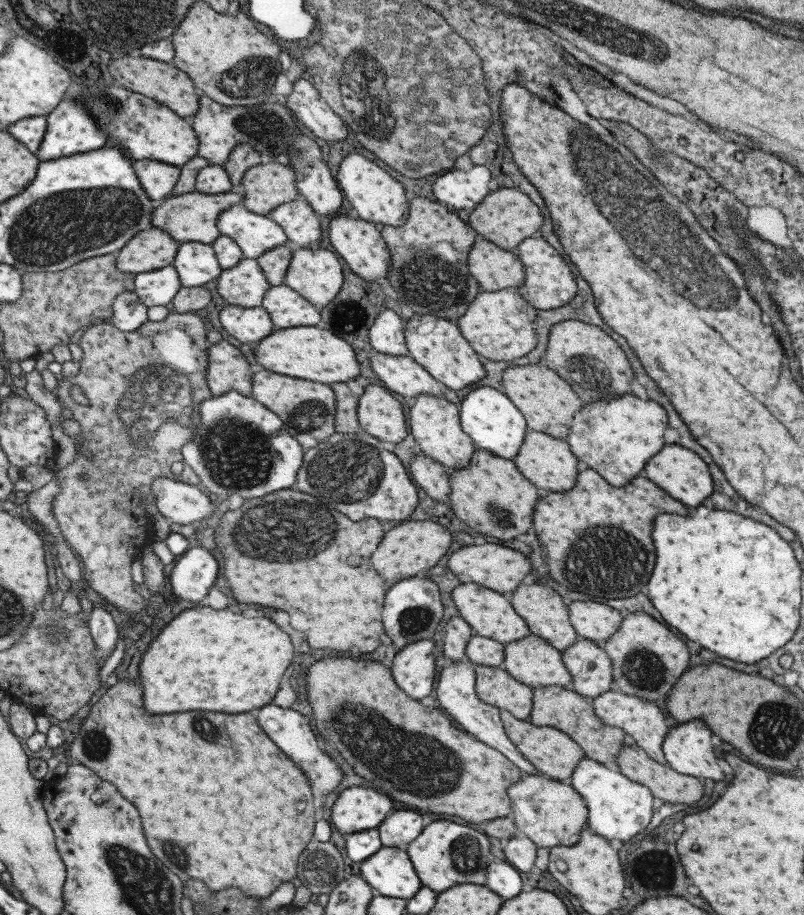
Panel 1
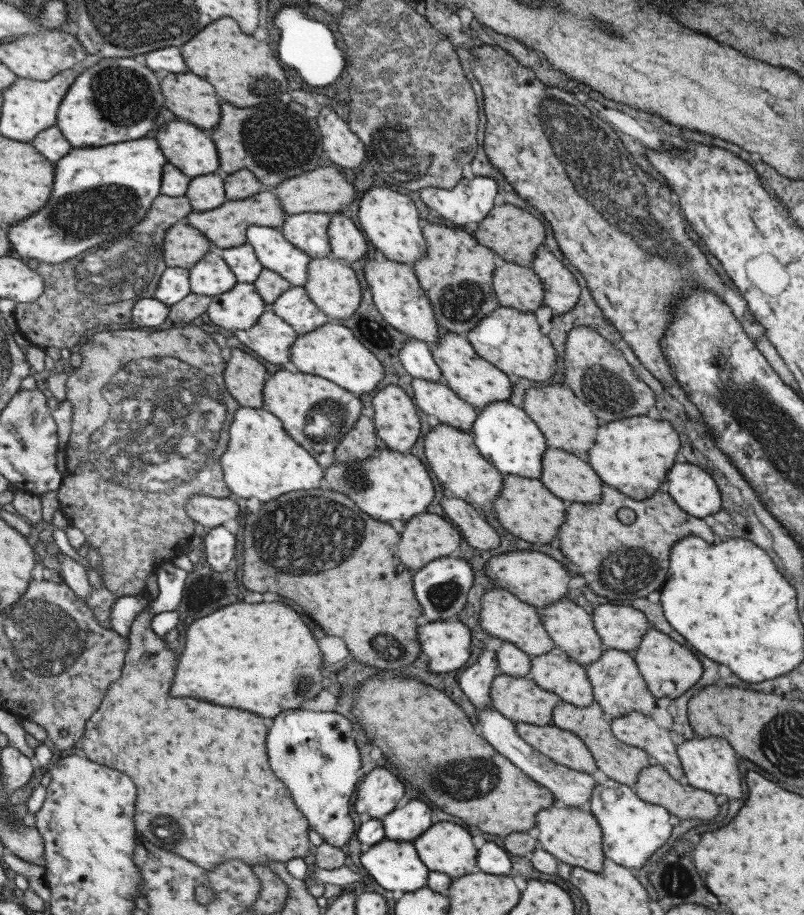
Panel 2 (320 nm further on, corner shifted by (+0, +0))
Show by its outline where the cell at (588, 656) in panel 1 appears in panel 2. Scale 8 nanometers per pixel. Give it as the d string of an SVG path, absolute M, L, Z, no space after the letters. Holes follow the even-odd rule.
M604 649L597 661L585 666L586 677L592 686L594 702L608 718L619 718L636 710L650 716L656 698L647 690L646 682L635 665L632 654L617 649Z

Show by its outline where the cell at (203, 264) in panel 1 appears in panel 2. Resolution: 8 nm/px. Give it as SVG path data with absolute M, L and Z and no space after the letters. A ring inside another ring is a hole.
M206 252L189 270L188 281L191 293L212 297L231 290L236 278L219 256Z

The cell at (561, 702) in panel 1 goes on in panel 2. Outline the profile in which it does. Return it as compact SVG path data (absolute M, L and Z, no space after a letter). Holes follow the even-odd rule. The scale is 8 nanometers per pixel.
M560 701L553 707L551 724L579 737L592 754L596 767L611 780L619 781L621 784L631 787L637 782L638 772L647 768L648 754L644 750L629 746L613 737L613 734L610 733L608 716L603 714L600 706L595 702L579 708Z

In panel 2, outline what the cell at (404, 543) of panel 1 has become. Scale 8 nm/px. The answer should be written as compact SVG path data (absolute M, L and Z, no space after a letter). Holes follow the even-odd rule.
M416 514L405 524L395 556L409 568L421 568L433 558L447 557L463 542L455 528L437 514Z

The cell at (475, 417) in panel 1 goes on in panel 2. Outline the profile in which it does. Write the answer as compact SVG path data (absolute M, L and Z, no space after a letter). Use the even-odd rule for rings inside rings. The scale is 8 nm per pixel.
M508 400L490 402L477 414L470 430L479 454L503 475L514 474L538 479L541 474L541 454L545 452L546 440L537 425L522 409Z

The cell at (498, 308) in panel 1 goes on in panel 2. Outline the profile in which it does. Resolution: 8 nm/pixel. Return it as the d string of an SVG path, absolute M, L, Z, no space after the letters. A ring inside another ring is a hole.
M498 306L467 331L468 343L487 362L506 375L513 374L527 380L547 380L553 374L555 349L546 335L541 334L533 313L521 312L508 306Z

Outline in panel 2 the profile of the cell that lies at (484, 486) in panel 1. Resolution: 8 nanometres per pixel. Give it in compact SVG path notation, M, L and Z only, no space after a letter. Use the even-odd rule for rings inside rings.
M505 474L501 492L493 501L491 510L493 512L490 514L501 526L519 540L533 544L548 544L558 533L557 528L563 524L568 507L566 502L551 494L539 479Z

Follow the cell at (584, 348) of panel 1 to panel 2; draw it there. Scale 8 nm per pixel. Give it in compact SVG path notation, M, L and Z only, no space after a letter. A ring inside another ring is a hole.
M577 326L567 334L564 344L565 384L585 406L603 422L647 414L656 402L653 391L635 374L622 352L589 327Z

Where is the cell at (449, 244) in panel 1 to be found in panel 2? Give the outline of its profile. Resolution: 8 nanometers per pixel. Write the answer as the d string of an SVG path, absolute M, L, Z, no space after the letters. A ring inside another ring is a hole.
M431 223L421 225L426 253L413 263L420 287L428 296L436 321L443 330L459 334L471 330L482 318L500 306L492 289L492 274L495 269L493 251L476 243L461 229L453 230L444 225Z

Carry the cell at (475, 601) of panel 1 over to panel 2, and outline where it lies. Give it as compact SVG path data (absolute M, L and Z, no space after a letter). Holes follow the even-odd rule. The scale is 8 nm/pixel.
M493 588L482 594L479 600L479 627L492 637L513 643L528 656L539 656L549 652L553 641L541 626L537 608L520 602L513 594L506 590Z

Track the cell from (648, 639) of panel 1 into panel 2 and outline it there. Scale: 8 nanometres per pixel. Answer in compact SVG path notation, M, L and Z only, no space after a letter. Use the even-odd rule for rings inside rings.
M649 629L642 636L637 650L631 652L632 658L639 669L640 675L646 682L647 690L657 699L666 696L670 699L681 696L689 686L693 686L701 676L699 660L683 646L673 642L669 636Z

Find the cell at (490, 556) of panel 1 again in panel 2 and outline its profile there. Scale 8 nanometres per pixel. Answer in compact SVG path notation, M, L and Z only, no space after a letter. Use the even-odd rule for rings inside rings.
M523 548L518 551L509 551L491 557L487 562L485 574L495 582L499 582L496 588L506 590L513 594L513 597L525 604L538 609L549 607L549 604L565 599L567 594L567 582L569 582L569 574L572 574L571 569L561 568L561 564L553 558L540 553L538 551L529 551Z

